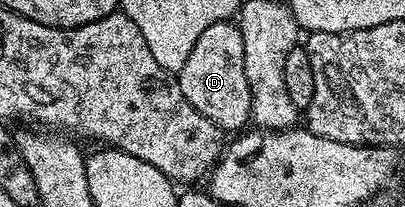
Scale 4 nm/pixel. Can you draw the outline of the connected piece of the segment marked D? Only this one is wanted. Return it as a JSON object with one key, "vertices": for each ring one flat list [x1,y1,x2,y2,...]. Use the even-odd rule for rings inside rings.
{"vertices":[[234,21,209,24,197,44,193,44,193,52,189,52,189,60,185,60,185,68,179,70,177,77,185,100,189,100,201,116,213,120,220,130,239,132,251,122,251,93,249,80,245,80,245,43]]}

